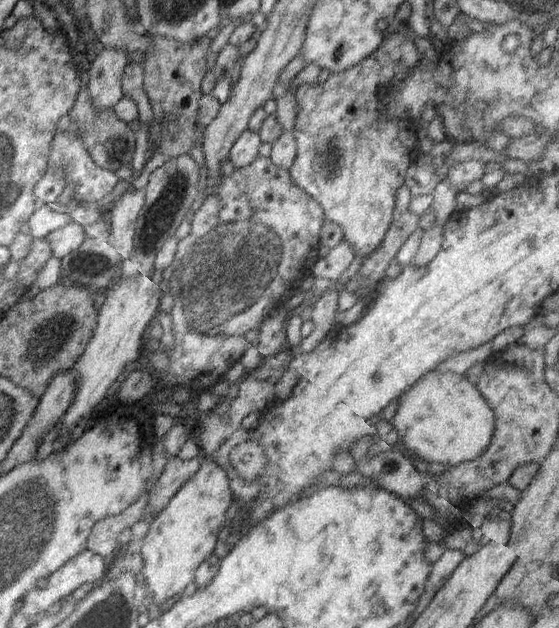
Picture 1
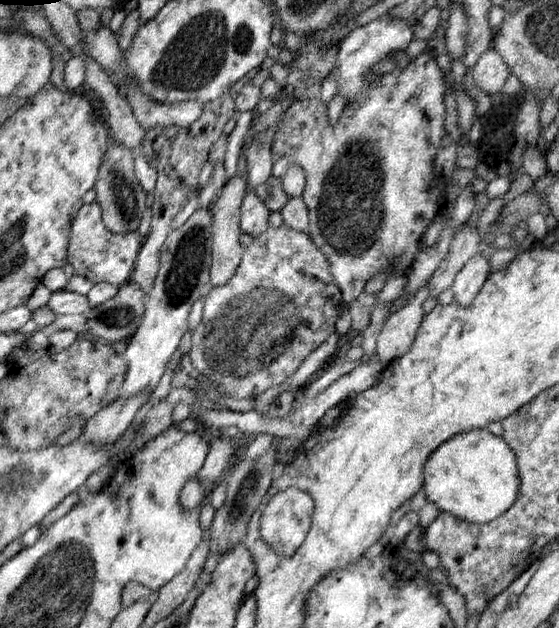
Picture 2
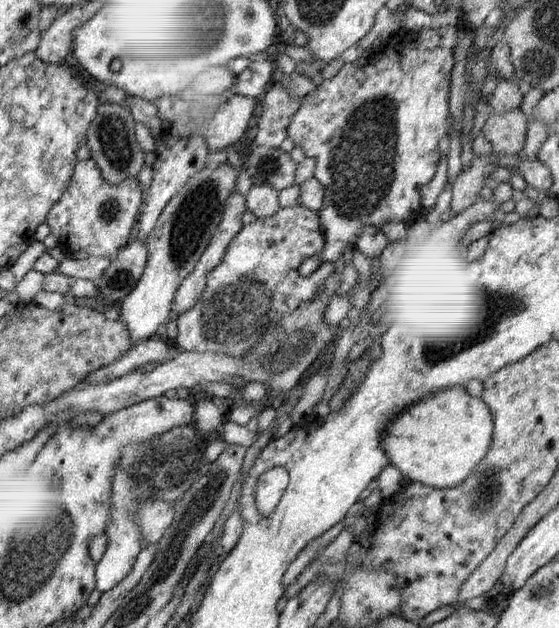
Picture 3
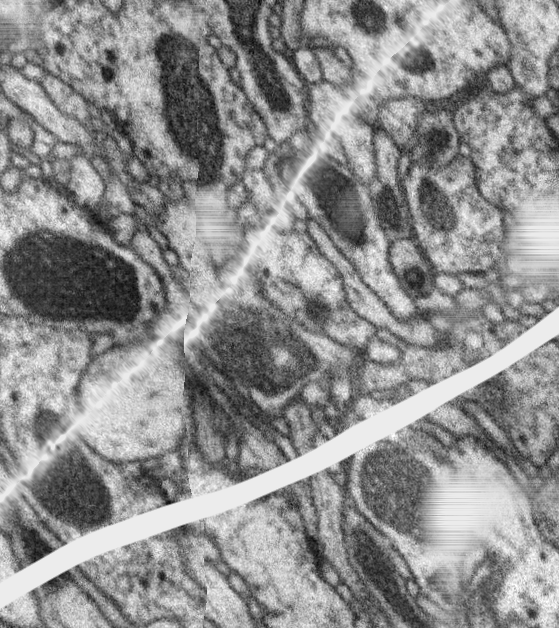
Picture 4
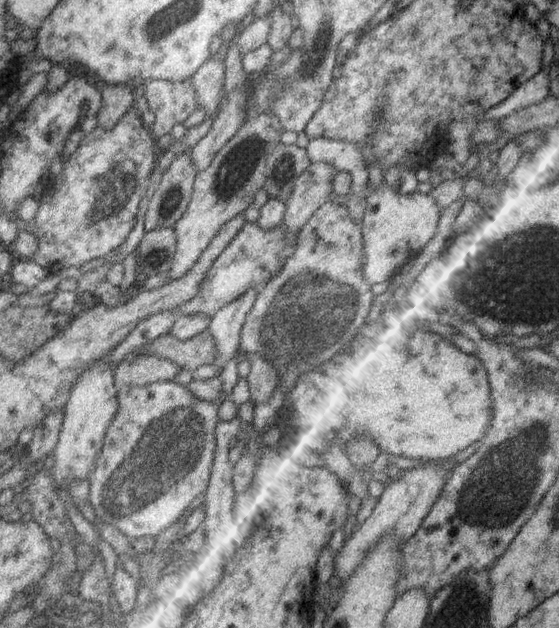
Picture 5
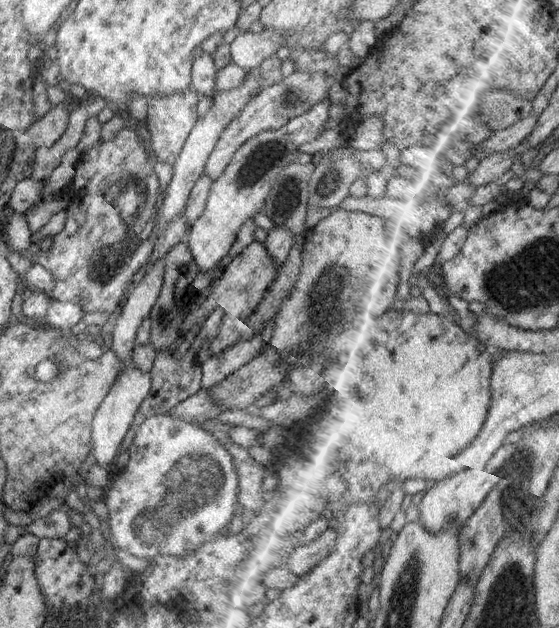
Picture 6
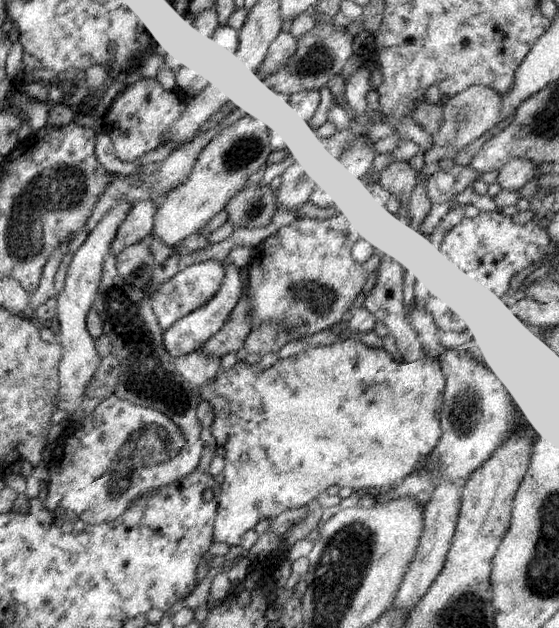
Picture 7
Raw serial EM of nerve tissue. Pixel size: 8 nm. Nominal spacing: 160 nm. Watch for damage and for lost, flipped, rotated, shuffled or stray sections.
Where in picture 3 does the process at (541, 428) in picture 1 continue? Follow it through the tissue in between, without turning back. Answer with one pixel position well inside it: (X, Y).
(427, 538)

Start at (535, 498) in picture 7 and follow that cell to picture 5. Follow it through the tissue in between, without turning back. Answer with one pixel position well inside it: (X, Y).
(535, 568)

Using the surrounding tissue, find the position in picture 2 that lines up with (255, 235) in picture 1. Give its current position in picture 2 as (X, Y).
(278, 293)

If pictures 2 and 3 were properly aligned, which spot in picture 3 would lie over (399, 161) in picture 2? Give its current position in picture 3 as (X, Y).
(405, 142)

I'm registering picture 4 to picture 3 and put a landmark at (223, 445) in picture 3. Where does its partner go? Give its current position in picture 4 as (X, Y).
(340, 468)

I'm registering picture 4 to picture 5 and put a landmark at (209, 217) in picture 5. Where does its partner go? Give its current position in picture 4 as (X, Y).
(349, 233)

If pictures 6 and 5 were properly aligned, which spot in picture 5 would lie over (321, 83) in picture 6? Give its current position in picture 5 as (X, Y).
(335, 61)

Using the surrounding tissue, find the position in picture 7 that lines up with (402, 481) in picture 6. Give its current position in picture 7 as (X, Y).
(335, 484)

